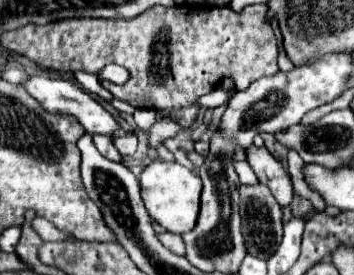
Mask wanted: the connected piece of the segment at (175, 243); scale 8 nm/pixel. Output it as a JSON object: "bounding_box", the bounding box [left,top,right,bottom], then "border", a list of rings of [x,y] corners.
{"bounding_box":[158,231,186,257],"border":[[[164,231],[164,233],[158,233],[158,239],[160,239],[160,243],[162,243],[166,249],[170,249],[172,253],[184,257],[184,251],[186,251],[186,249],[184,249],[184,241],[182,241],[180,235]]]}

